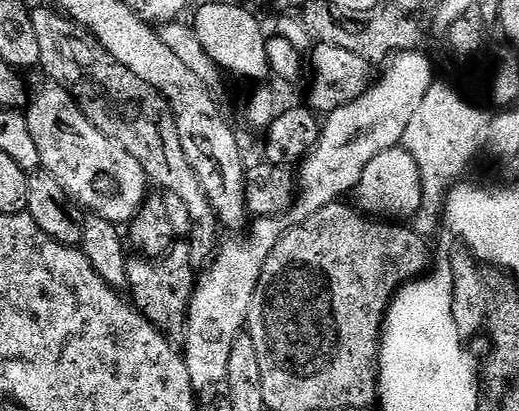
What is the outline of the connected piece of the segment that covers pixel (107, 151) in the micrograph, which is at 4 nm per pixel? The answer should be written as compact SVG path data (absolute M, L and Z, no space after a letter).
M42 79L29 94L26 118L32 140L40 151L42 169L57 179L75 206L83 205L87 214L100 215L119 227L133 221L148 196L144 167L124 147L92 127L68 90L60 83Z

